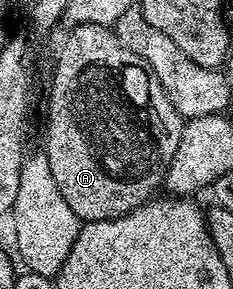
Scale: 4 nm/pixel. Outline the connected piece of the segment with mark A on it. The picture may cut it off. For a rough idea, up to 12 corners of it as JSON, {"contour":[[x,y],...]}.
{"contour":[[77,23],[42,150],[84,223],[141,207],[185,120],[112,27]]}

